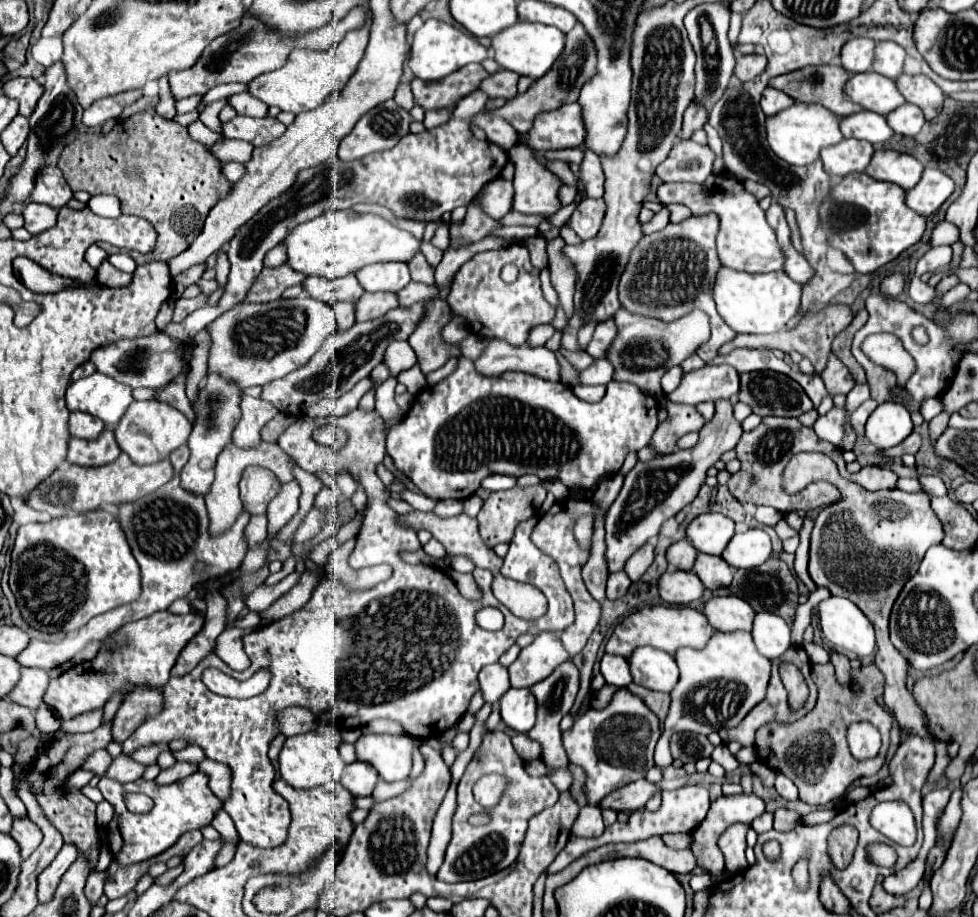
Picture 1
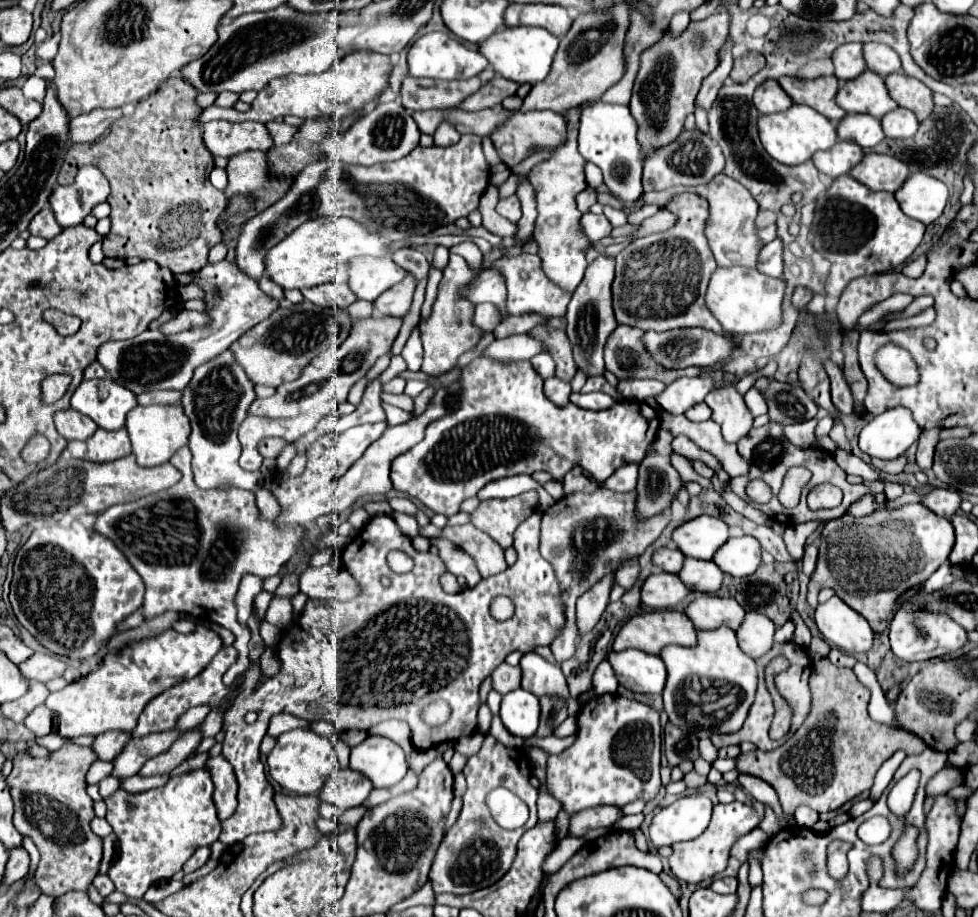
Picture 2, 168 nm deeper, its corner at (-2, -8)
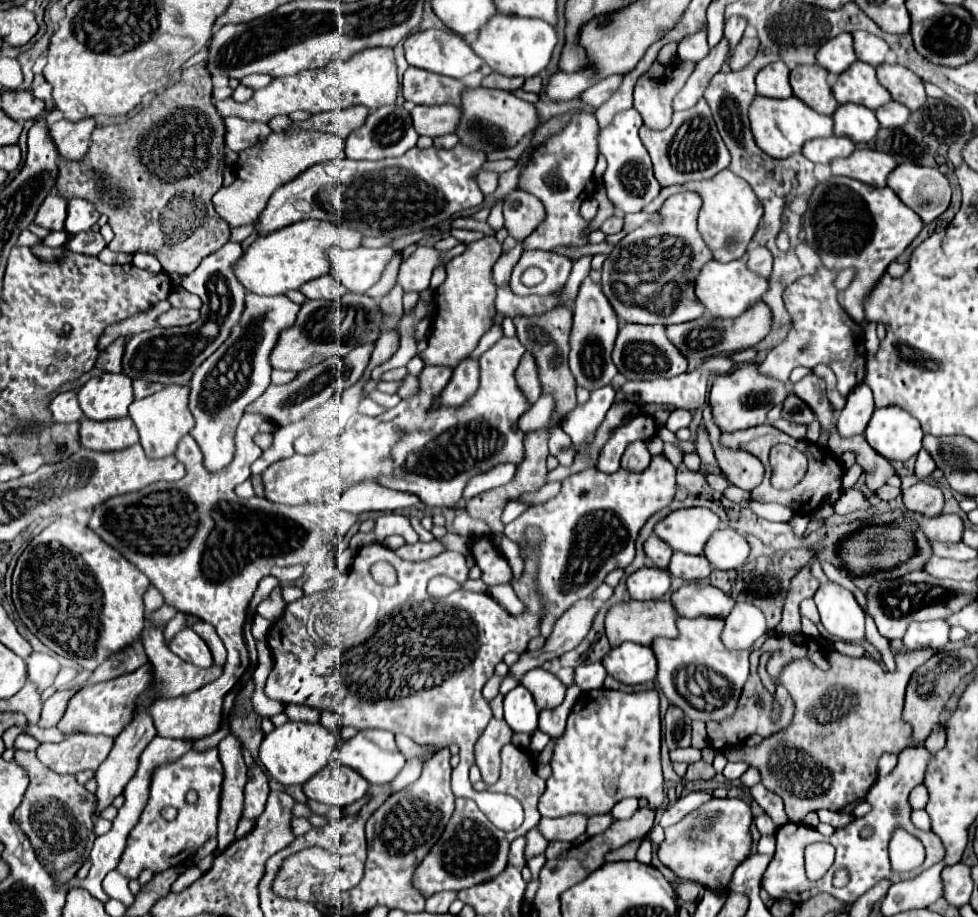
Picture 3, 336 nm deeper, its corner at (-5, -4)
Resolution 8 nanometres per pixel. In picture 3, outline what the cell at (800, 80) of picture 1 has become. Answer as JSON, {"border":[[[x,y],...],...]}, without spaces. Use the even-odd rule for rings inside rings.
{"border":[[[798,65],[790,73],[790,85],[798,99],[822,115],[832,115],[838,107],[830,85],[826,81],[828,71],[820,65]]]}

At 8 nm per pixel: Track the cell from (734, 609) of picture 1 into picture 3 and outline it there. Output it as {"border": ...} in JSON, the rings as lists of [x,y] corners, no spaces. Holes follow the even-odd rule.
{"border":[[[708,581],[684,583],[672,593],[674,609],[684,617],[718,617],[724,619],[734,607],[734,599],[712,587]]]}

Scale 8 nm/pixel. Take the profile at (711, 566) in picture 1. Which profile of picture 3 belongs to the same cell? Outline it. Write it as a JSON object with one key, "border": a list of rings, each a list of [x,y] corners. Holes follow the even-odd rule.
{"border":[[[674,551],[668,563],[668,573],[684,581],[698,581],[698,579],[708,579],[712,567],[704,555],[688,555],[682,551]]]}

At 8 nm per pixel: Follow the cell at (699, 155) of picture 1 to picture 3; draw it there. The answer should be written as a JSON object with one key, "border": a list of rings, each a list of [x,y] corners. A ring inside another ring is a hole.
{"border":[[[700,99],[692,109],[674,111],[672,123],[662,131],[654,131],[642,125],[640,139],[652,157],[654,175],[662,187],[682,185],[696,179],[710,179],[730,165],[730,153],[716,129],[706,99]]]}

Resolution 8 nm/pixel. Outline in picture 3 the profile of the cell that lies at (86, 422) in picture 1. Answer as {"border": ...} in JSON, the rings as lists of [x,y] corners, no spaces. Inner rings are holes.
{"border":[[[76,391],[60,393],[58,397],[54,397],[50,403],[50,411],[52,411],[54,421],[62,421],[62,423],[80,421],[84,417],[84,413],[78,405],[78,393]]]}

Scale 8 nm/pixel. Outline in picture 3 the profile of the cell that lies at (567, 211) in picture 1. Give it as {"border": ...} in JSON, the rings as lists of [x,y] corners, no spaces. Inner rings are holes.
{"border":[[[730,169],[720,171],[718,175],[714,175],[712,179],[704,179],[704,181],[688,181],[686,185],[674,185],[674,187],[664,187],[662,193],[658,195],[658,199],[654,199],[646,211],[654,213],[662,207],[662,203],[666,201],[666,197],[680,193],[680,191],[696,191],[702,197],[702,207],[700,207],[700,219],[698,219],[698,231],[704,237],[712,257],[720,263],[728,263],[734,259],[744,257],[746,247],[752,239],[752,235],[758,229],[758,223],[762,219],[762,205],[758,201],[758,197],[754,195],[752,187],[738,175],[734,175]]]}

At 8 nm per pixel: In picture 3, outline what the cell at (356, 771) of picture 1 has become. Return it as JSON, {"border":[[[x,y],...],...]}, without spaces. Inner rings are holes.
{"border":[[[330,759],[322,771],[318,771],[302,785],[302,791],[308,799],[314,799],[318,803],[330,807],[346,807],[362,799],[368,785],[370,783],[360,773]]]}

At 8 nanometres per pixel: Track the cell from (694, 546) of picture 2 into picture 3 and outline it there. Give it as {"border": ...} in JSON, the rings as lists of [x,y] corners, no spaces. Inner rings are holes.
{"border":[[[694,507],[672,511],[654,527],[654,533],[674,551],[700,555],[710,533],[718,527],[720,519],[710,509]]]}

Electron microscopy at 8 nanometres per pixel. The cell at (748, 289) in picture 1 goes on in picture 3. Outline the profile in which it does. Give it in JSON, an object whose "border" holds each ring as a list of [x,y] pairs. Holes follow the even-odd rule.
{"border":[[[712,259],[702,267],[700,275],[696,277],[694,289],[696,289],[696,297],[706,307],[708,315],[712,315],[712,317],[738,317],[754,301],[762,299],[762,295],[768,289],[768,279],[758,277],[756,273],[750,273],[746,269],[744,259],[730,261],[730,263],[718,263]]]}

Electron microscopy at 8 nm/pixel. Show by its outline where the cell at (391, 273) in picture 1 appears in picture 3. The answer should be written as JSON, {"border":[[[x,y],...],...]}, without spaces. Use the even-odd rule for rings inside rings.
{"border":[[[334,245],[326,249],[330,275],[352,293],[366,293],[380,279],[392,255],[394,251],[390,247],[340,249],[338,245]]]}

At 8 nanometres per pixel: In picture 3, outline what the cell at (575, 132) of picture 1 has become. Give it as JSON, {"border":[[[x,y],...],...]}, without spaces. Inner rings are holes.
{"border":[[[468,87],[462,91],[460,121],[456,125],[456,137],[464,147],[492,153],[514,147],[526,133],[530,133],[538,123],[538,115],[532,103],[526,103],[514,97],[510,91],[486,89],[486,87]]]}

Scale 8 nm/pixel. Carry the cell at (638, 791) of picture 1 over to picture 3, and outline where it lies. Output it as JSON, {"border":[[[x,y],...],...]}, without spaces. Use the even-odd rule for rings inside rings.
{"border":[[[570,815],[570,817],[560,817],[560,819],[542,817],[538,823],[538,831],[542,833],[546,841],[572,843],[576,837],[580,837],[586,831],[586,821],[588,817],[580,817],[580,815]]]}

